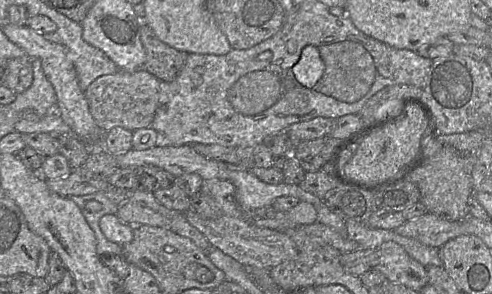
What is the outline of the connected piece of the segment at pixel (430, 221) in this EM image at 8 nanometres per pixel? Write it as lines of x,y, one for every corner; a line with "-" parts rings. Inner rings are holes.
429,212
406,221
394,231
404,237
416,239
426,246
436,248
464,234
462,221
450,221

